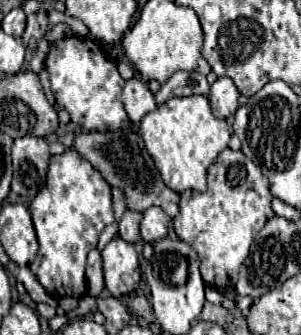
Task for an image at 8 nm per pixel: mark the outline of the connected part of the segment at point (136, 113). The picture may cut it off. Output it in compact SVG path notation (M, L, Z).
M132 78L126 82L124 92L122 92L122 104L124 104L128 118L134 122L134 126L140 124L142 116L156 110L156 106L158 106L148 84L140 82L138 78Z

